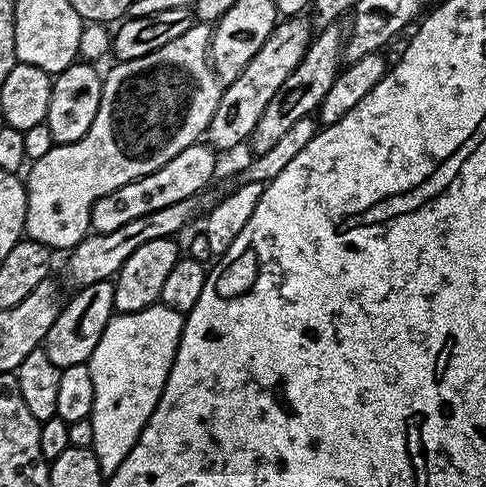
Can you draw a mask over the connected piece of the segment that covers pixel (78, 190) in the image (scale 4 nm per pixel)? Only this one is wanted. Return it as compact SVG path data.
M194 23L190 31L178 35L178 39L142 55L142 59L116 61L109 73L103 74L102 103L98 103L98 115L90 123L90 131L82 139L65 145L53 144L42 159L27 166L26 219L24 237L42 243L53 251L71 251L92 229L92 208L98 199L126 187L131 181L141 181L146 175L158 171L178 151L197 144L207 134L208 124L214 119L214 111L220 102L222 86L212 63L208 60L208 45L212 41L213 26L208 23Z

